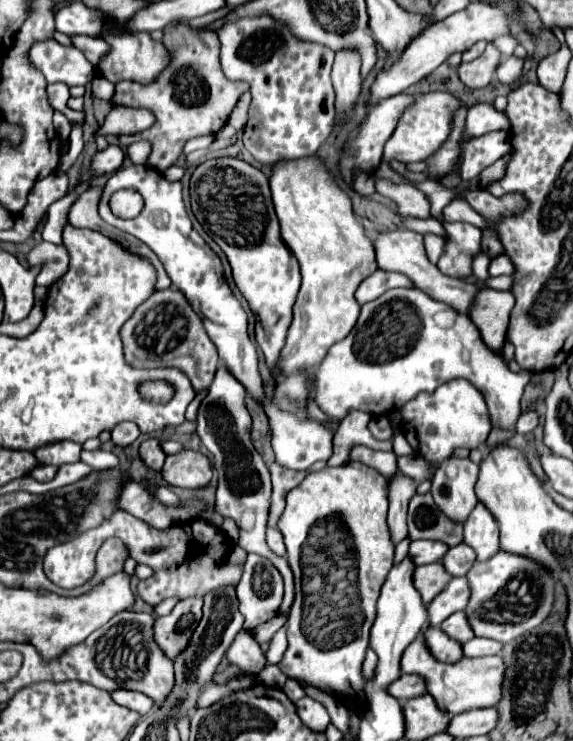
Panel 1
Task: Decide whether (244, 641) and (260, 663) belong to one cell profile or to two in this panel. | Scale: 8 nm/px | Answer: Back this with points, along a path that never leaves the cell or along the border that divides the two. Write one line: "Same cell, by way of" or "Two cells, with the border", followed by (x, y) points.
Same cell, by way of (251, 652)

